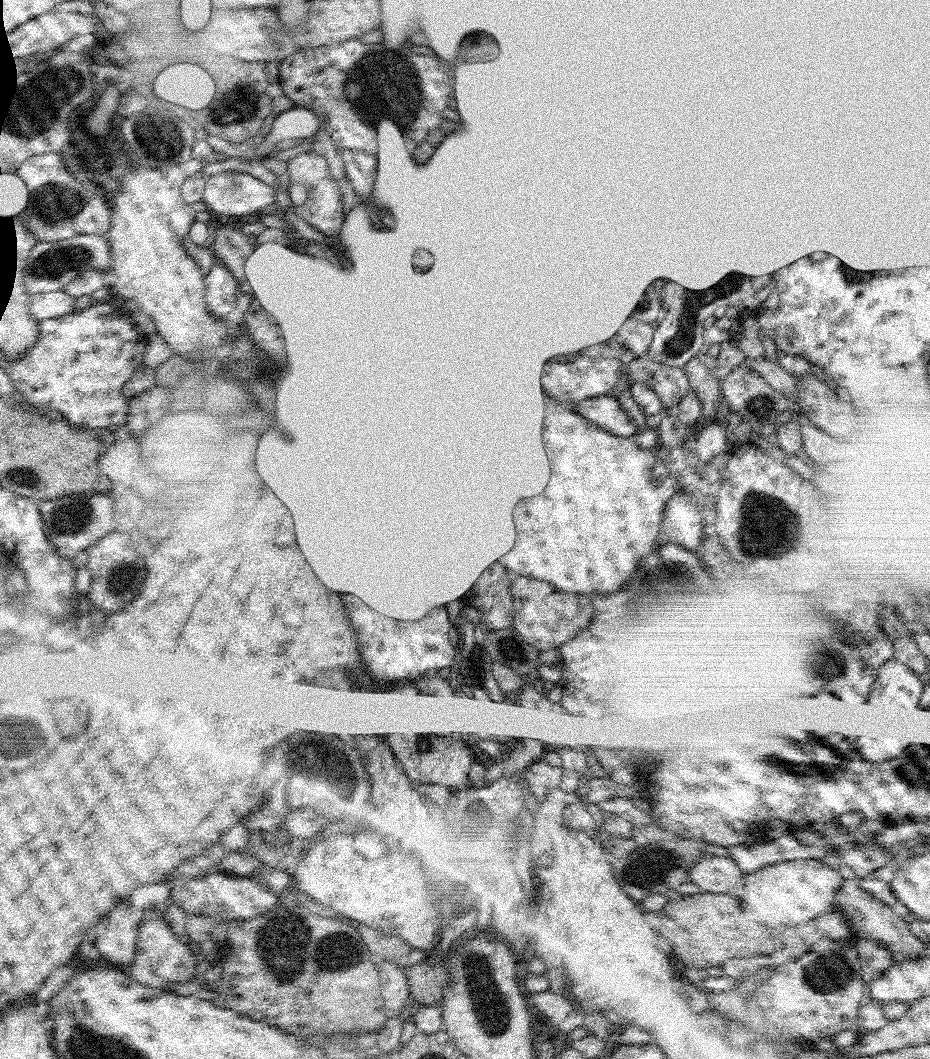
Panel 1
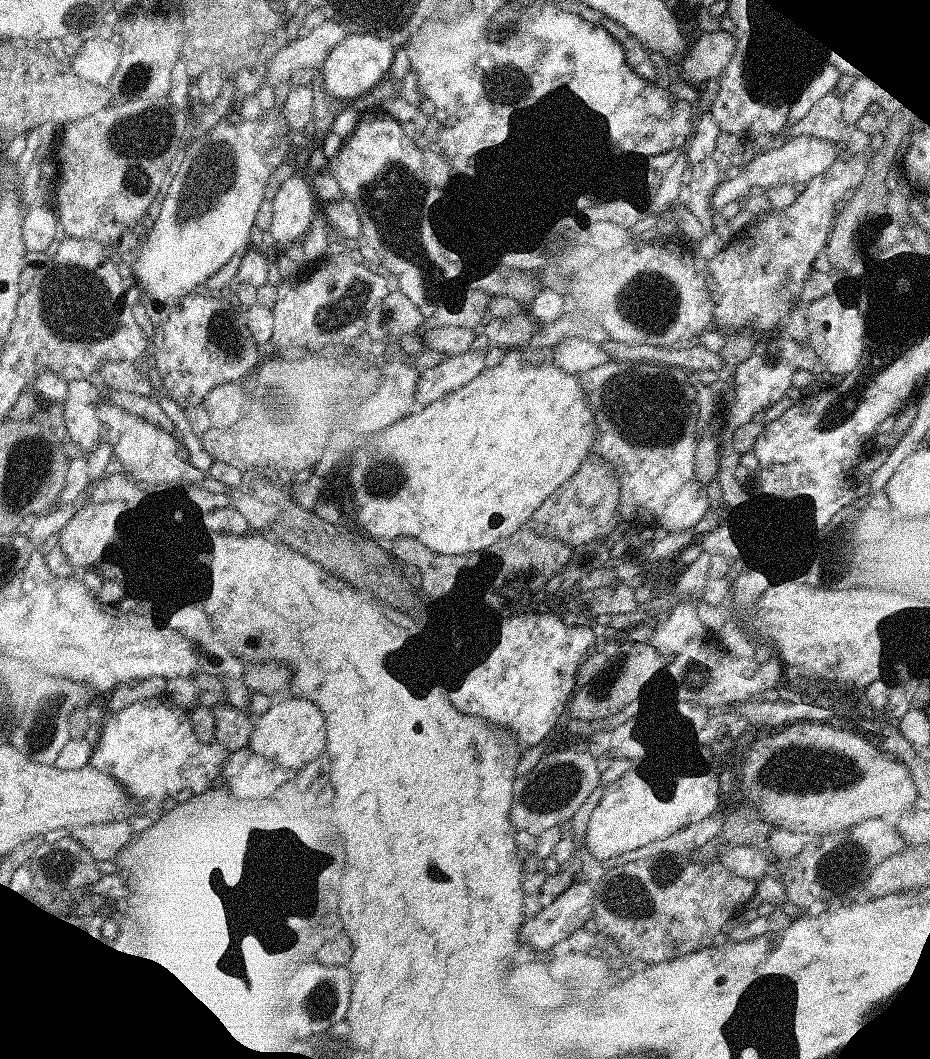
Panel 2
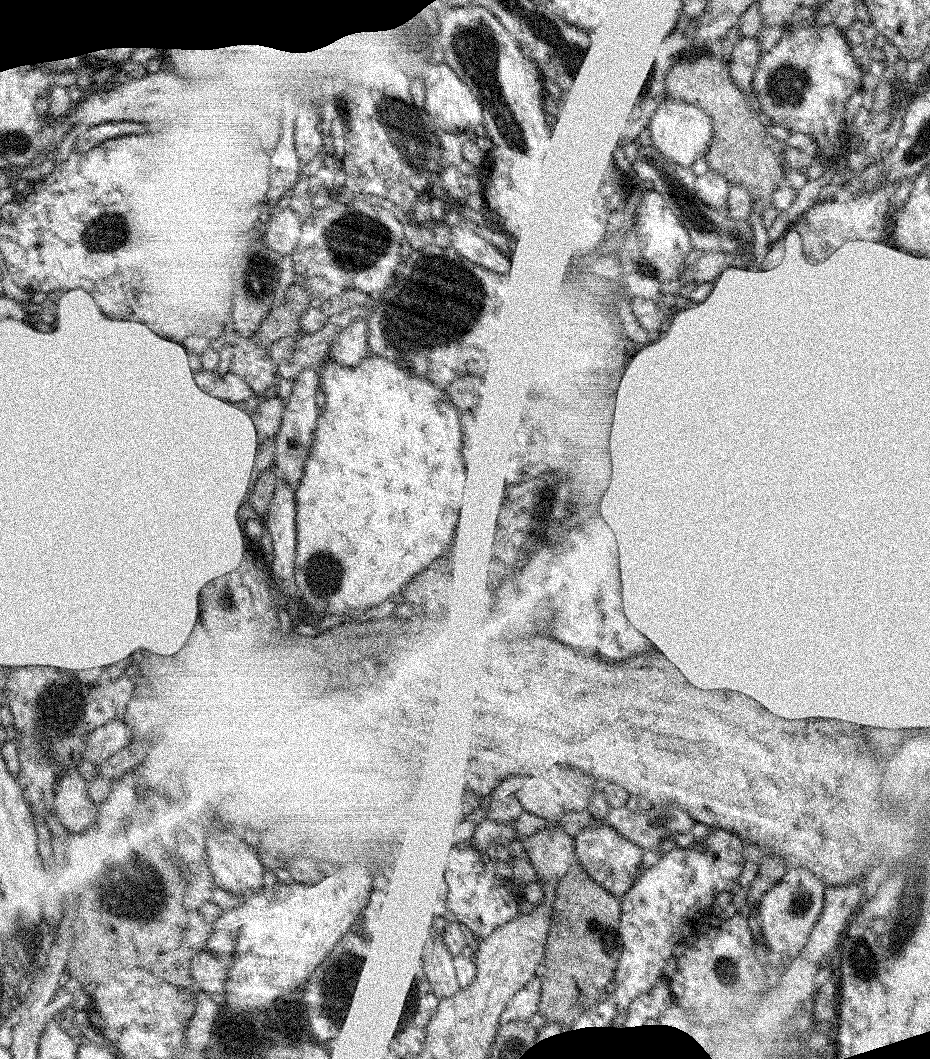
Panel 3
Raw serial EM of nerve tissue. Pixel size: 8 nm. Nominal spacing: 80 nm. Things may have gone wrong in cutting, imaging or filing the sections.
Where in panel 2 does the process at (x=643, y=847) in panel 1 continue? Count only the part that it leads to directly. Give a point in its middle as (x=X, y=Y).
(x=838, y=564)

